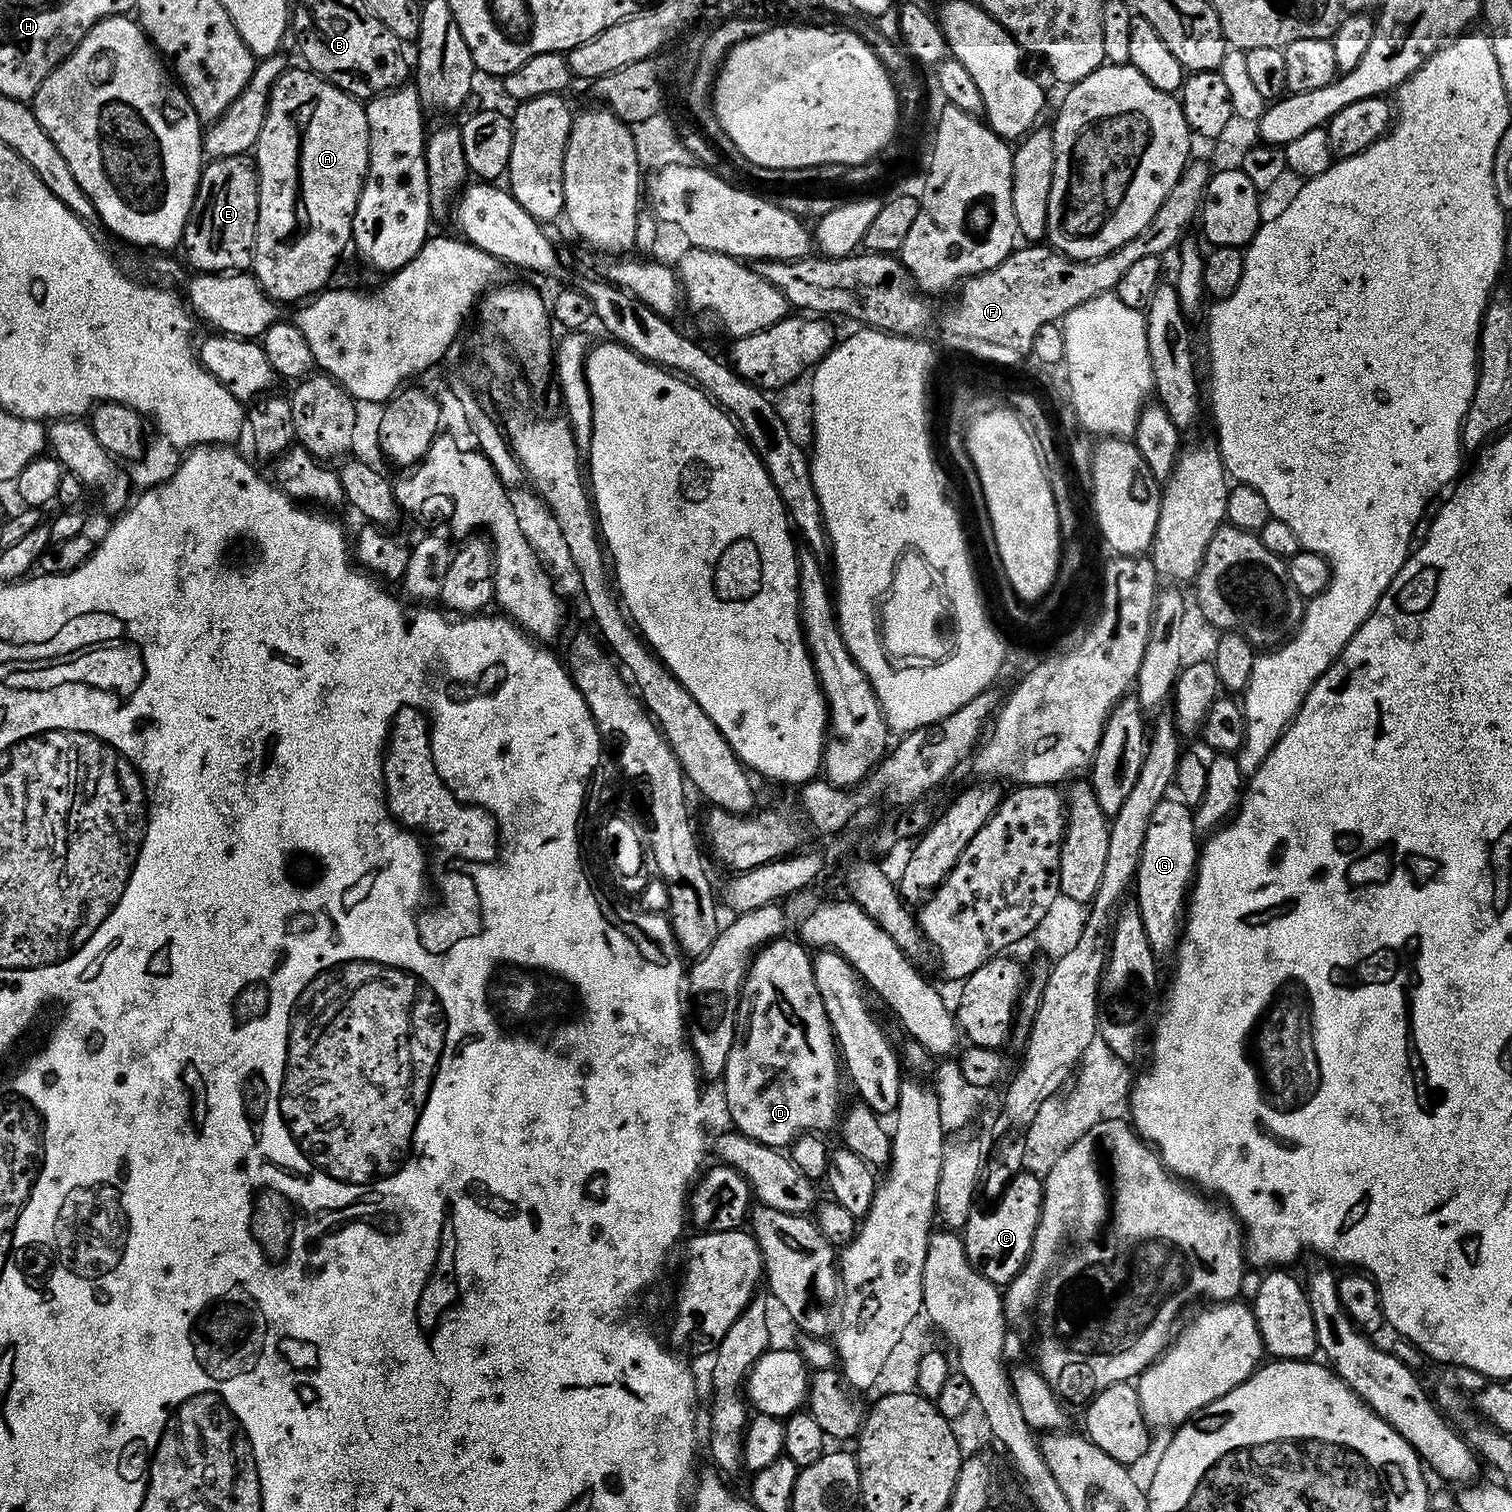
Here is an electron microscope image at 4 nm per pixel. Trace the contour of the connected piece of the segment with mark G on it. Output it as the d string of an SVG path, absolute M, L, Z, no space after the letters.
M1172 799L1160 800L1150 814L1134 881L1134 903L1140 907L1146 938L1157 954L1171 953L1178 943L1198 859L1198 833L1192 821L1193 809Z

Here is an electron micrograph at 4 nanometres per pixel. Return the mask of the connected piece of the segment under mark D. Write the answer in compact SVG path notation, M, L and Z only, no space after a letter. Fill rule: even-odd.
M788 938L769 940L752 957L736 1006L734 1046L730 1046L730 1058L726 1058L722 1077L722 1095L729 1110L731 1127L758 1143L779 1150L793 1145L804 1133L827 1134L831 1128L833 1131L842 1115L842 1061L822 1006L822 994L818 994L814 982L812 956L801 944L796 940L788 941Z

